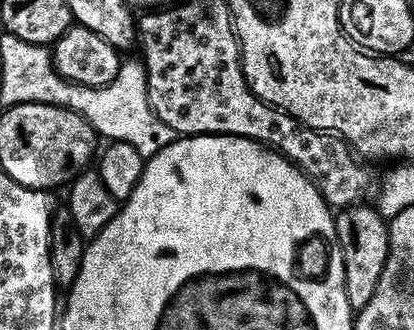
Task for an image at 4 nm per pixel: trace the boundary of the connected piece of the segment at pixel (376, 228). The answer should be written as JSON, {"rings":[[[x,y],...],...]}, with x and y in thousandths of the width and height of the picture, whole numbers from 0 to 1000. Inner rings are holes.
{"rings":[[[886,615],[841,621],[807,648],[814,724],[824,736],[824,773],[833,797],[833,894],[853,942],[872,939],[911,882],[911,845],[930,809],[940,773],[937,673],[913,633]]]}

